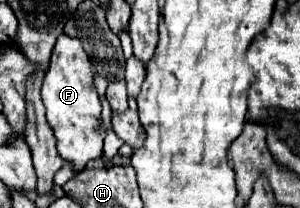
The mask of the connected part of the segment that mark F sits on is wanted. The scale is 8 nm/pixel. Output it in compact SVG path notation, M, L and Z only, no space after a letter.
M62 33L54 45L52 61L42 85L42 101L46 105L46 119L54 129L58 141L58 153L62 159L70 161L76 171L82 171L88 161L102 155L102 125L100 125L100 99L94 87L94 71L88 53L82 49L78 37Z

